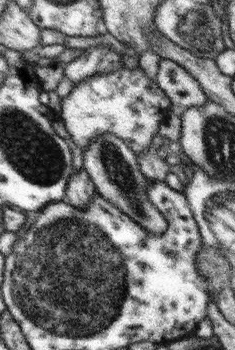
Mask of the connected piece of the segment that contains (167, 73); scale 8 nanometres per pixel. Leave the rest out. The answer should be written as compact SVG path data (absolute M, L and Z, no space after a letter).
M161 60L156 82L173 105L183 106L185 109L199 108L209 99L201 90L199 82L171 60Z

